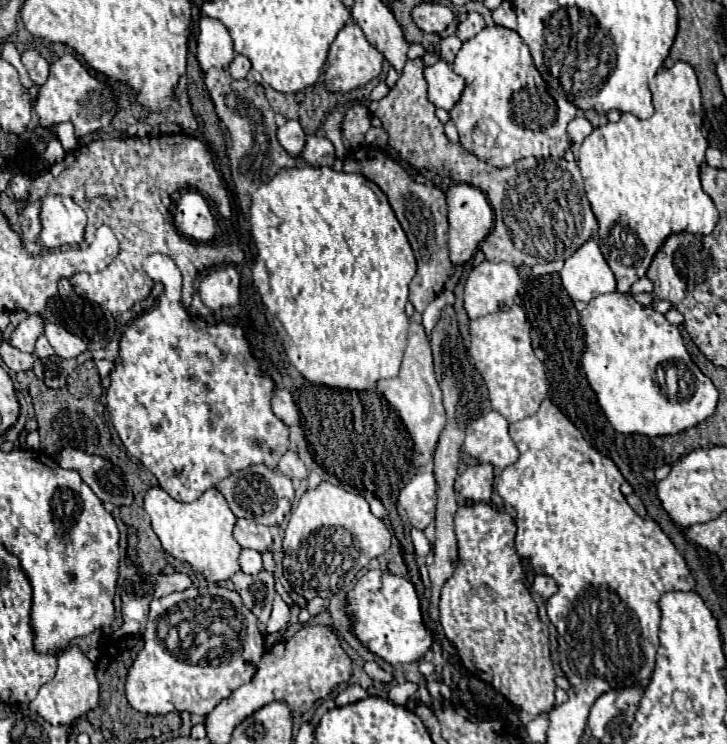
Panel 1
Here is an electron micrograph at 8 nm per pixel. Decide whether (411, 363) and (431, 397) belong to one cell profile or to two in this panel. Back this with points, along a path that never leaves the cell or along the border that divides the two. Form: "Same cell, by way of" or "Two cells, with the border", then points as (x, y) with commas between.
Same cell, by way of (418, 382)

